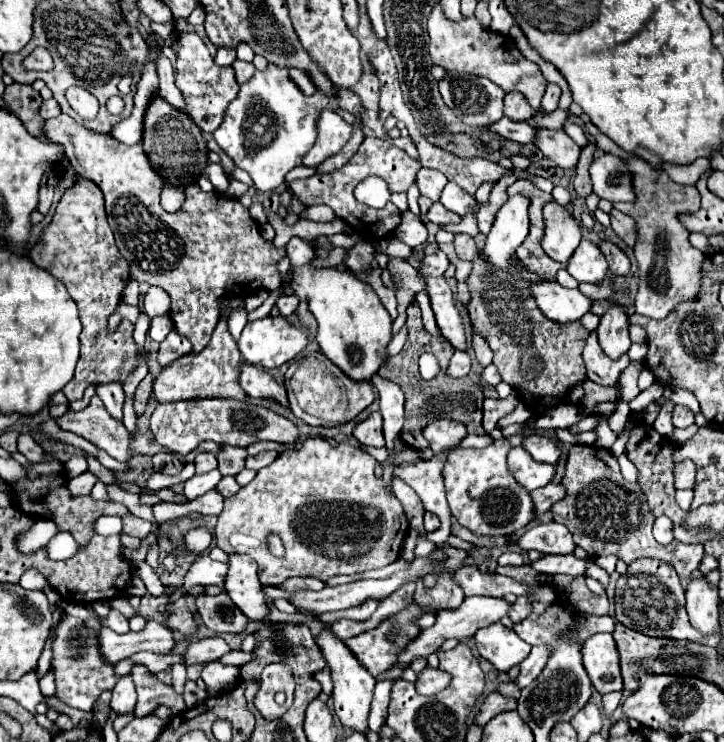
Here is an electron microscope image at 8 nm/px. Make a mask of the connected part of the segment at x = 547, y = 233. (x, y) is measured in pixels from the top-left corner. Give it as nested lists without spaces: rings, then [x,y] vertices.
[[[552,199],[544,205],[544,223],[546,223],[542,237],[544,251],[554,261],[566,265],[582,239],[580,221],[570,211],[566,211],[564,205],[558,205]]]

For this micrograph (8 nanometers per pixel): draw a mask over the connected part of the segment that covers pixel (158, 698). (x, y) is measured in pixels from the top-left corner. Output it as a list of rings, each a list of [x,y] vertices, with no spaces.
[[[136,665],[132,669],[132,679],[138,693],[138,703],[134,709],[134,717],[148,717],[156,711],[156,707],[166,705],[174,715],[186,710],[184,699],[176,695],[176,691],[170,685],[164,685],[156,679],[154,673],[150,673],[144,665]]]

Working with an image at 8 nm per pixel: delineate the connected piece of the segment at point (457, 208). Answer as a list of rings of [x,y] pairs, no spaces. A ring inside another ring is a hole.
[[[448,183],[442,191],[442,197],[440,197],[440,203],[450,209],[452,213],[458,213],[460,217],[466,215],[468,211],[476,209],[476,201],[462,189],[458,187],[456,183]]]

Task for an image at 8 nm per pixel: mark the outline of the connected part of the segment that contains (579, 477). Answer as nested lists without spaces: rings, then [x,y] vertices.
[[[574,445],[568,453],[566,475],[562,479],[566,487],[566,499],[552,505],[552,515],[556,523],[568,527],[574,535],[574,543],[588,551],[590,557],[600,555],[616,555],[624,563],[632,563],[640,557],[656,557],[670,563],[680,579],[692,577],[698,569],[700,559],[704,555],[704,547],[700,543],[680,543],[672,541],[670,545],[660,545],[652,537],[652,511],[646,503],[646,497],[638,483],[630,483],[622,477],[616,457],[600,447]]]

